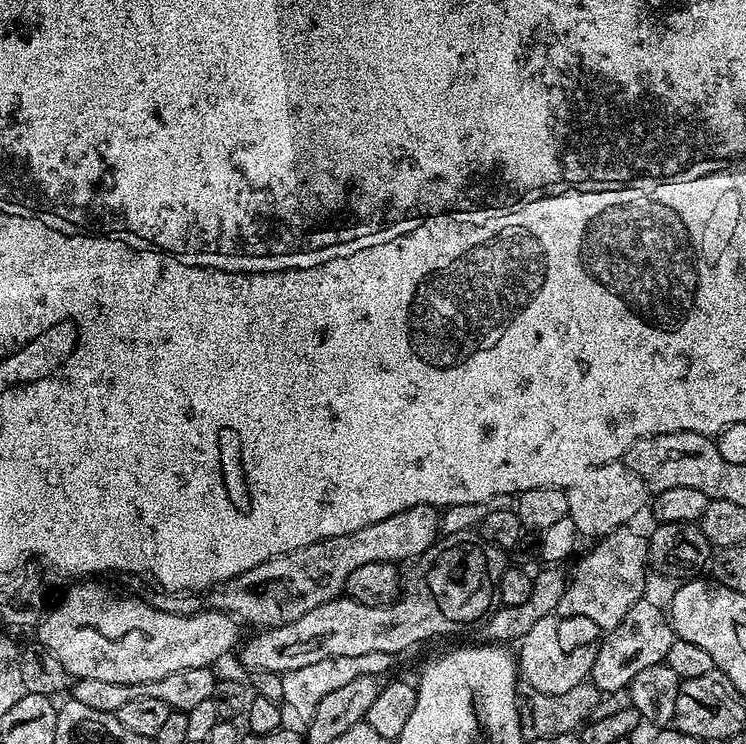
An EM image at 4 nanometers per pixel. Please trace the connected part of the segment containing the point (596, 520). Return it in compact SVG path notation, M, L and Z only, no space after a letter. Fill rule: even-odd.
M622 462L599 464L596 468L591 468L586 475L580 477L580 481L573 488L567 489L567 493L568 516L581 537L608 536L631 525L631 520L646 508L646 489L642 478L638 478L638 474L634 474L634 470L630 470Z

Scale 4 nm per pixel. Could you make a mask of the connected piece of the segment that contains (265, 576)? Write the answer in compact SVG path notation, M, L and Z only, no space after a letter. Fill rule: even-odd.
M433 505L410 506L390 518L382 518L382 522L362 526L362 530L333 540L317 540L305 548L270 558L254 566L254 570L246 570L236 579L216 585L210 592L211 607L235 616L245 625L257 624L260 630L289 624L314 610L314 606L337 599L347 589L350 574L354 574L358 566L366 566L366 562L399 565L400 560L415 561L436 543L441 528L441 513Z

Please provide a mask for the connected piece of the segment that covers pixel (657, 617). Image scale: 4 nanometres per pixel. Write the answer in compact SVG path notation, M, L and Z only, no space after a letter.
M651 598L639 600L618 622L618 626L607 633L604 641L599 641L594 658L590 683L601 694L627 688L634 674L647 670L649 666L667 661L668 651L674 639L671 619Z

